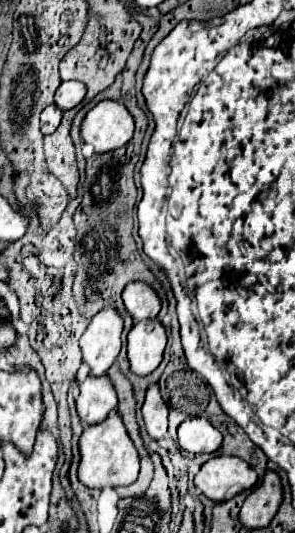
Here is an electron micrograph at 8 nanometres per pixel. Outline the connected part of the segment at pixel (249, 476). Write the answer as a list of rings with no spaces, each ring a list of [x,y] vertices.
[[[215,455],[195,475],[195,487],[211,501],[227,501],[247,487],[253,487],[257,473],[239,457]]]

